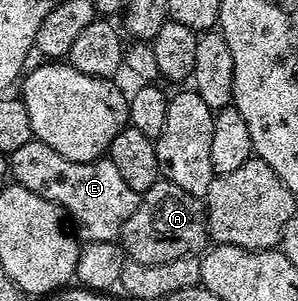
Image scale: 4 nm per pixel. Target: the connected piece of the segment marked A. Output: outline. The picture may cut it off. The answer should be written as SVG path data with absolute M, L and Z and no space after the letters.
M160 178L141 195L134 214L126 218L118 240L127 259L143 264L174 262L174 258L203 253L210 244L205 201L186 194L182 186Z

